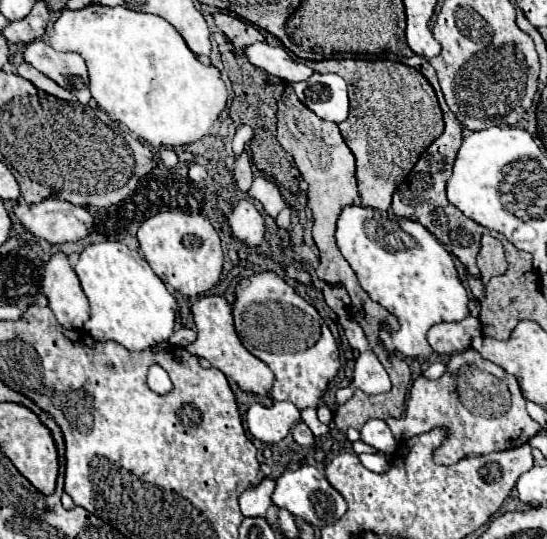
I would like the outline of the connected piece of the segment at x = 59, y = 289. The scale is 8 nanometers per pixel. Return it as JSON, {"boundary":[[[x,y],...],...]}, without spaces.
{"boundary":[[[54,252],[48,260],[44,260],[42,270],[42,292],[46,294],[54,316],[64,328],[80,330],[90,310],[68,256],[64,252]]]}

